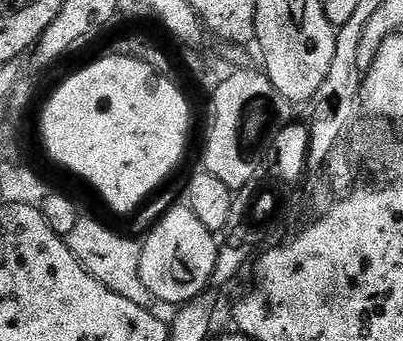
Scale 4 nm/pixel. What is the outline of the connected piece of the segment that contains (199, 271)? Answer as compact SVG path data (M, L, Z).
M172 205L145 234L140 249L140 272L153 300L183 305L209 290L219 257L217 236L187 205Z

